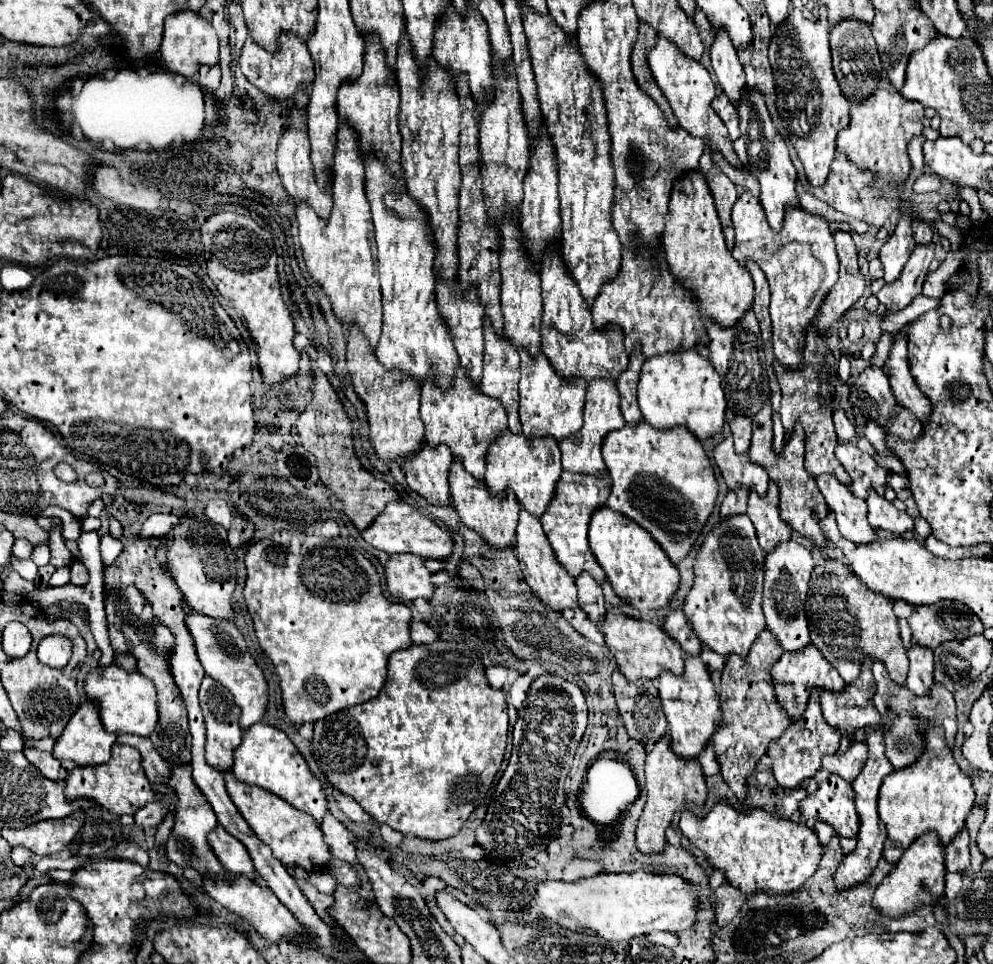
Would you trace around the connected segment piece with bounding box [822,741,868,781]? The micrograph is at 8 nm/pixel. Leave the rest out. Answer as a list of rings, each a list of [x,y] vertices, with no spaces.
[[[852,741],[846,753],[842,755],[834,753],[834,755],[822,757],[822,767],[828,769],[830,773],[844,777],[846,781],[854,781],[862,771],[866,757],[868,757],[868,747],[862,741]]]

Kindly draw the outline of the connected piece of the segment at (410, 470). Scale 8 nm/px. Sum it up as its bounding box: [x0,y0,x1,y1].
[402,441,452,505]

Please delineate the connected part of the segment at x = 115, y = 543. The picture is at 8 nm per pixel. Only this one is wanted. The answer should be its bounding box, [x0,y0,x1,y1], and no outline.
[100,533,122,565]

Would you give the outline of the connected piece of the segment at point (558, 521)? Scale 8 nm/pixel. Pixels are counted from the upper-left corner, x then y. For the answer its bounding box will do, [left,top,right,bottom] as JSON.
[540,469,610,583]

